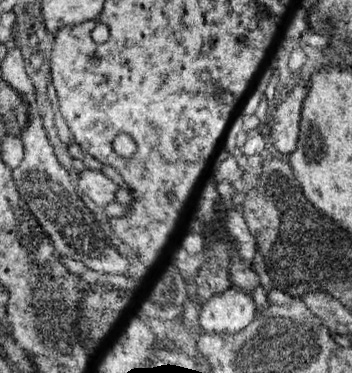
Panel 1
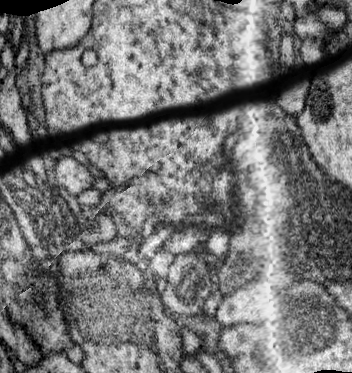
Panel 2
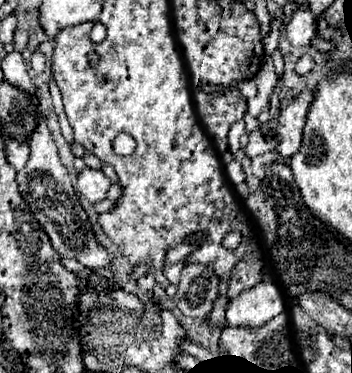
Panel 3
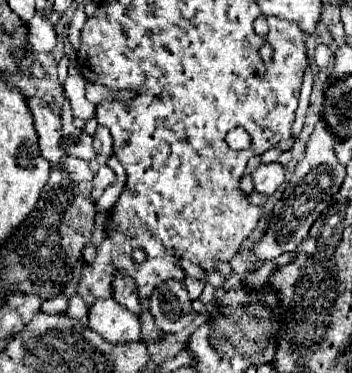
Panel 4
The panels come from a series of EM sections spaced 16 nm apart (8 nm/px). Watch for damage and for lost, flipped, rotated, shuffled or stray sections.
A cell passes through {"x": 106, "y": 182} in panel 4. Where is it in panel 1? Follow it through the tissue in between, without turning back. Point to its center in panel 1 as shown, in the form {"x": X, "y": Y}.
{"x": 228, "y": 172}

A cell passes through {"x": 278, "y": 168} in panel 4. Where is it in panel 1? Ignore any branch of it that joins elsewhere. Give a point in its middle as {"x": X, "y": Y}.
{"x": 100, "y": 188}

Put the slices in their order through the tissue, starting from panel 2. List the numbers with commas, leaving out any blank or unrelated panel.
2, 1, 3, 4

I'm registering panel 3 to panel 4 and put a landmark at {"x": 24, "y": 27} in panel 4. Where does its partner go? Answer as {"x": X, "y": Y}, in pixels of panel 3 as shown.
{"x": 318, "y": 21}

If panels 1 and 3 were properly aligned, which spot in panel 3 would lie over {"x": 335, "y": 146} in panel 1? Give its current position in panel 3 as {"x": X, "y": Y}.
{"x": 337, "y": 148}

